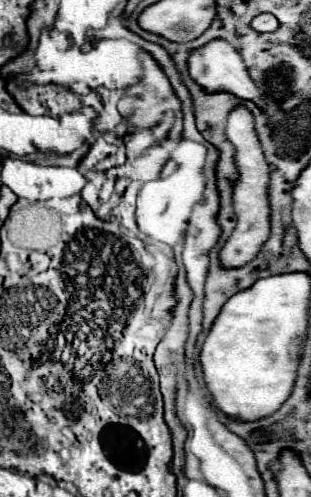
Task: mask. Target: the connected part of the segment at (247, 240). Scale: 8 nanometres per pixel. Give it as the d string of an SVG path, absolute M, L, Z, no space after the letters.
M239 104L237 108L233 108L233 112L229 114L227 120L227 138L233 142L237 154L235 154L235 162L239 166L239 180L235 184L235 192L233 192L233 206L235 206L235 214L237 214L237 226L233 230L233 234L229 236L227 244L221 250L221 262L227 268L239 268L243 264L247 264L249 260L253 260L259 250L263 248L263 244L267 242L269 234L271 234L271 206L269 206L269 164L263 156L259 138L257 138L257 130L255 130L255 120L253 114L247 106Z

